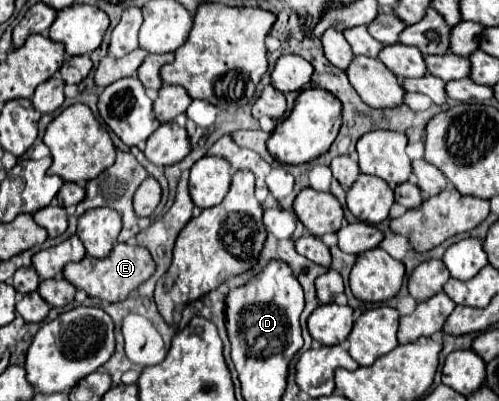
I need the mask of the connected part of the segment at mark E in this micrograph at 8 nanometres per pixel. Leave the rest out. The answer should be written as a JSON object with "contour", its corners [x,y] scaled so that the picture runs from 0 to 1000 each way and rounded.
{"contour":[[[234,606],[226,626],[210,646],[170,641],[154,656],[134,656],[126,671],[126,691],[150,716],[170,726],[178,741],[194,741],[202,751],[246,751],[259,741],[259,726],[275,721],[311,681],[311,651],[291,616],[263,616],[255,606]]]}

